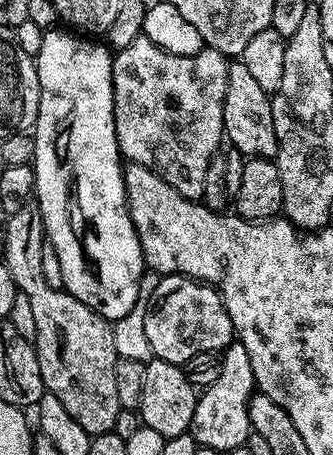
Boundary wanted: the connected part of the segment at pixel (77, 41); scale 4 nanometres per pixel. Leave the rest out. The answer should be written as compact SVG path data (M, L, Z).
M66 28L45 31L36 57L36 86L32 131L34 192L48 244L60 260L64 289L76 296L76 300L88 304L88 308L97 310L101 318L117 320L132 312L136 304L144 259L126 203L124 159L118 153L114 127L114 54L111 47Z

